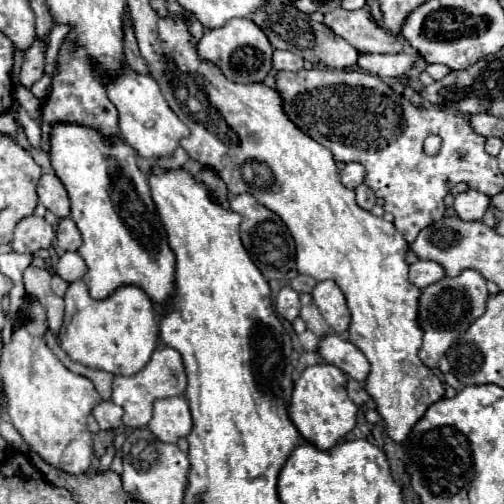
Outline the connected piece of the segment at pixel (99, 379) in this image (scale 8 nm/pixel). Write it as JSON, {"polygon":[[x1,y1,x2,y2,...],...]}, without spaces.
{"polygon":[[50,331,46,333,46,341,48,341,50,349,54,351,54,355,56,355,56,357,58,357,58,359,60,359,60,361,70,369,70,371,88,377,88,379,94,383,94,387,96,387,96,391,100,393,100,397,102,397,104,401,110,401,110,397,112,397,112,379,114,379,112,373,98,371,98,369,90,369,90,367,84,367,84,365,80,365,80,363,74,363,72,359,68,359,68,355,66,355,58,345,56,345,54,335,52,335]]}

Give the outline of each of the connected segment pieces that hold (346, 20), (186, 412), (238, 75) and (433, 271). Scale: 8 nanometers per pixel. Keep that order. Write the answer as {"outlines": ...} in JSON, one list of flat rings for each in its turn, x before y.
{"outlines":[[[338,7,326,13,324,23,338,37,354,45,358,53,400,53,404,49,400,35,388,35,388,31,372,19,366,7,356,11,344,11]],[[170,397,154,403,154,415,148,423,150,431,164,443,176,443,192,431,192,417,186,397]],[[230,19,224,27,208,29,204,37,198,41,198,53,200,57,212,61,218,65,224,75,236,83,256,83,264,81,268,71,272,69,272,53,274,47,268,43,268,37,252,19]],[[420,259,420,261,416,261,416,263,410,265,410,281,416,287,420,287,420,289,424,289,424,287,440,281,444,275,446,273,444,273,442,265,436,263,436,261,422,261]]]}

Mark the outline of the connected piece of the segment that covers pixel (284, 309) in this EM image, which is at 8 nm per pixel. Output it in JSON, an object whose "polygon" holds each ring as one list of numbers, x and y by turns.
{"polygon":[[284,287,280,289,278,297,276,297,276,311,288,319,288,321,294,321,300,313,300,299,298,299,298,293,290,287]]}

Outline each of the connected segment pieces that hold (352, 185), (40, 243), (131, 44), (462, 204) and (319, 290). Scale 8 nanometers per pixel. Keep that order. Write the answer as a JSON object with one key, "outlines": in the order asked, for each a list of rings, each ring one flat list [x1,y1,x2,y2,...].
{"outlines":[[[348,163,342,169,342,183,348,189,356,189,358,185,362,185,364,183,364,165,360,165,360,163]],[[30,215,18,221,12,239,14,253,36,253,40,249,48,249,54,239,54,229,44,217]],[[124,19,124,57,126,57,126,63,138,71,138,73,148,73,148,67,144,63,144,59,140,57,140,51,138,51,138,45,136,45,136,37,134,37,134,29,130,25,128,19]],[[474,189,464,191,454,199,454,211,464,221,480,221,488,207,490,207,490,197]],[[320,281,312,291,312,299,330,329,334,333,346,333,350,323,350,311,346,307,346,299,340,287,334,281]]]}

